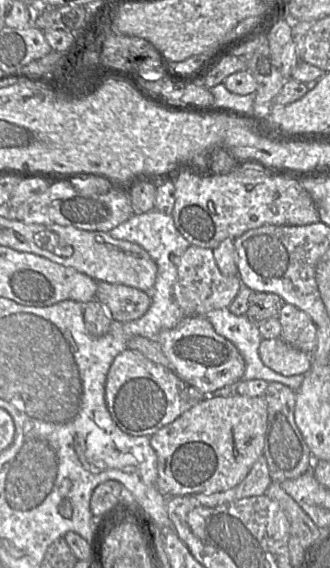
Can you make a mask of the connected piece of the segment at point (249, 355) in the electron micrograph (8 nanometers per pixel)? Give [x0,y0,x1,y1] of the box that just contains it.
[205,308,304,391]

